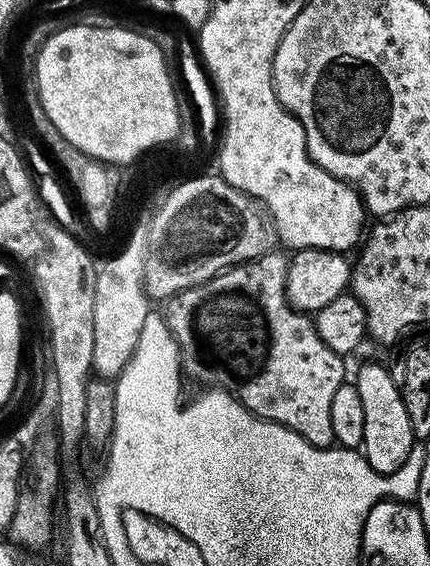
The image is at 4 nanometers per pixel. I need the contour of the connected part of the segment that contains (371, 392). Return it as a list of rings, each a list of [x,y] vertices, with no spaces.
[[[364,365],[356,373],[354,384],[358,395],[362,399],[362,411],[366,415],[366,427],[364,428],[364,443],[362,456],[367,468],[376,473],[396,473],[404,465],[404,460],[412,453],[414,438],[410,427],[410,415],[406,415],[406,403],[401,386],[397,378],[393,377],[391,368],[380,365]]]

